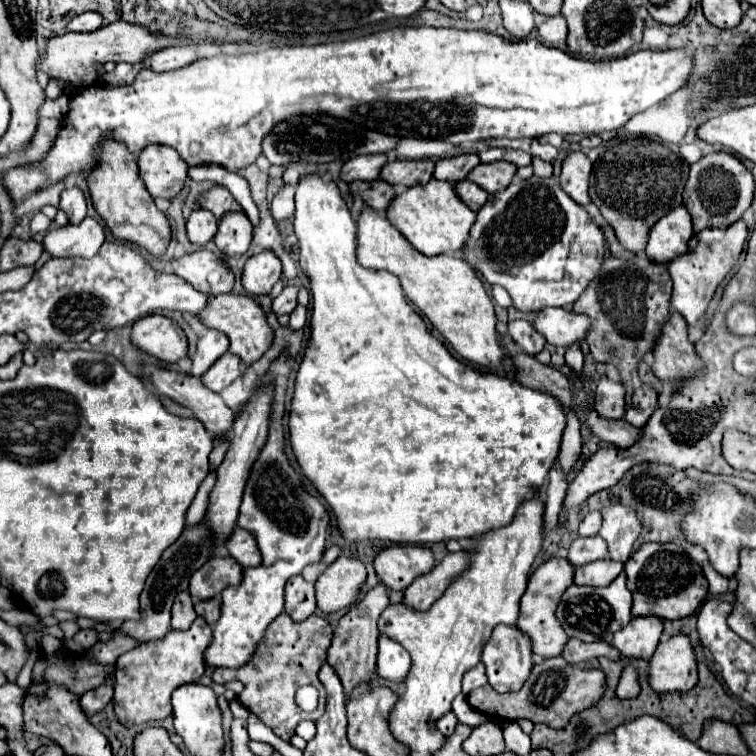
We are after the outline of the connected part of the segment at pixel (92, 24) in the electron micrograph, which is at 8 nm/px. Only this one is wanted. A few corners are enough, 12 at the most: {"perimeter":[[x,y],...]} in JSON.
{"perimeter":[[97,12],[75,16],[69,32],[91,32],[103,26]]}

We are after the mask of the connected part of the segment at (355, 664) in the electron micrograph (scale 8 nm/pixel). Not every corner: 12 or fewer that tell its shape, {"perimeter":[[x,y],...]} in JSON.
{"perimeter":[[379,582],[339,620],[327,650],[345,690],[377,672]]}

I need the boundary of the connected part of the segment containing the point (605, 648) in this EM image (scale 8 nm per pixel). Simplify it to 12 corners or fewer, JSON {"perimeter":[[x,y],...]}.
{"perimeter":[[571,638],[563,650],[569,664],[599,656],[619,660],[609,642],[583,642]]}

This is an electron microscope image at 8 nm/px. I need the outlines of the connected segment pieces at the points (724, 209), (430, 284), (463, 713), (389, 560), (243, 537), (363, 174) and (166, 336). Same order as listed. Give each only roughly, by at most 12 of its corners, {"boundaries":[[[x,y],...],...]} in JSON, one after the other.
{"boundaries":[[[733,154],[691,166],[683,206],[695,234],[751,206],[753,174]],[[373,208],[357,262],[387,270],[465,360],[505,350],[483,282],[465,258],[427,258]],[[465,694],[453,700],[459,722],[479,726],[489,722],[485,714],[467,704]],[[427,546],[383,548],[373,560],[379,580],[405,590],[435,566]],[[237,526],[225,548],[243,568],[259,566],[259,548]],[[387,154],[355,156],[345,162],[345,182],[379,180]],[[151,314],[133,324],[131,344],[173,364],[187,354],[177,322]]]}

